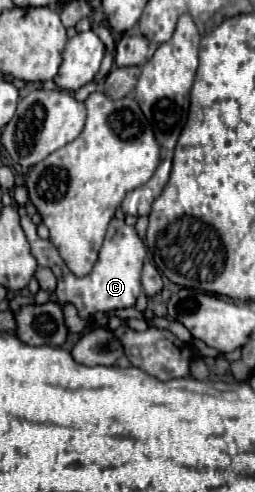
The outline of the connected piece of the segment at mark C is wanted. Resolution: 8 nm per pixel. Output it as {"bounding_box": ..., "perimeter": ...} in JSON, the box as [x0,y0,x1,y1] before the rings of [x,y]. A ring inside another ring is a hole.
{"bounding_box":[22,216,146,318],"perimeter":[[[28,216],[22,218],[22,228],[28,236],[32,254],[38,260],[38,264],[48,266],[54,272],[54,276],[58,278],[58,288],[56,288],[58,304],[66,304],[66,302],[74,304],[82,318],[88,318],[96,312],[110,312],[110,310],[116,310],[116,308],[128,308],[128,306],[136,304],[136,298],[142,292],[140,274],[142,274],[142,262],[144,262],[144,256],[146,256],[146,246],[140,240],[140,236],[136,234],[134,226],[128,226],[118,218],[114,218],[110,222],[104,244],[100,248],[100,258],[98,258],[94,270],[84,278],[76,278],[70,272],[70,268],[66,266],[66,262],[58,254],[56,246],[50,240],[42,240],[36,234],[36,224]]]}

